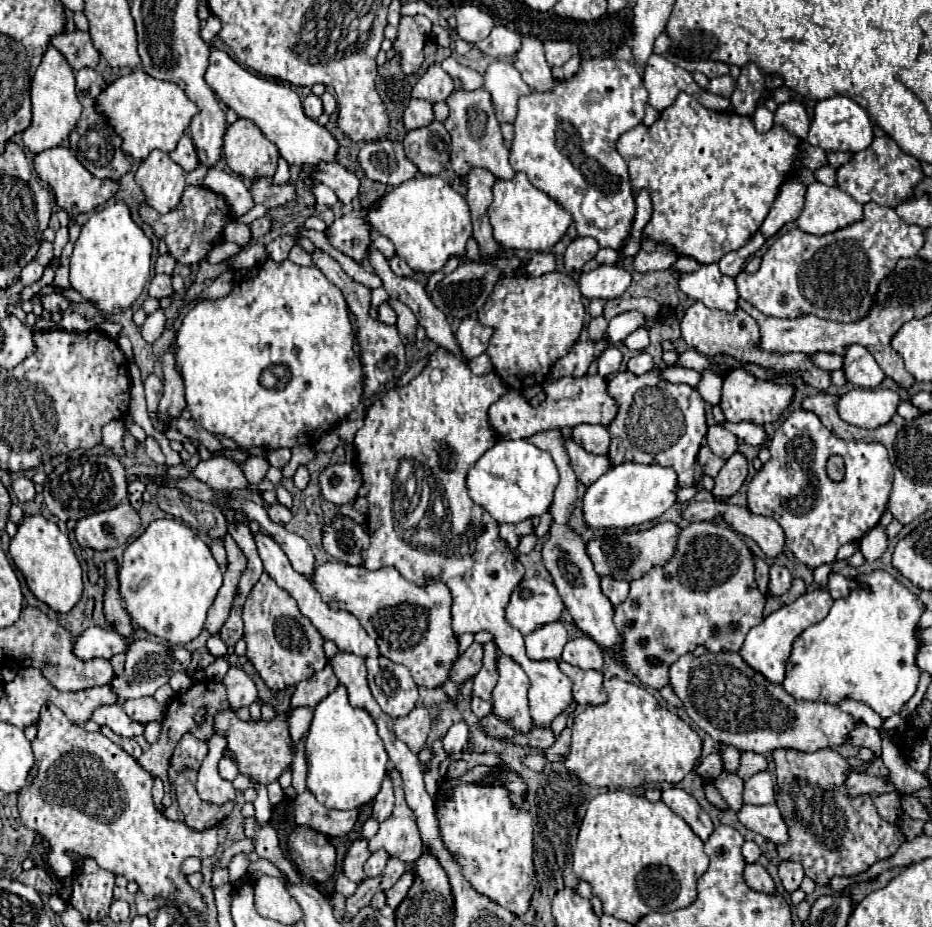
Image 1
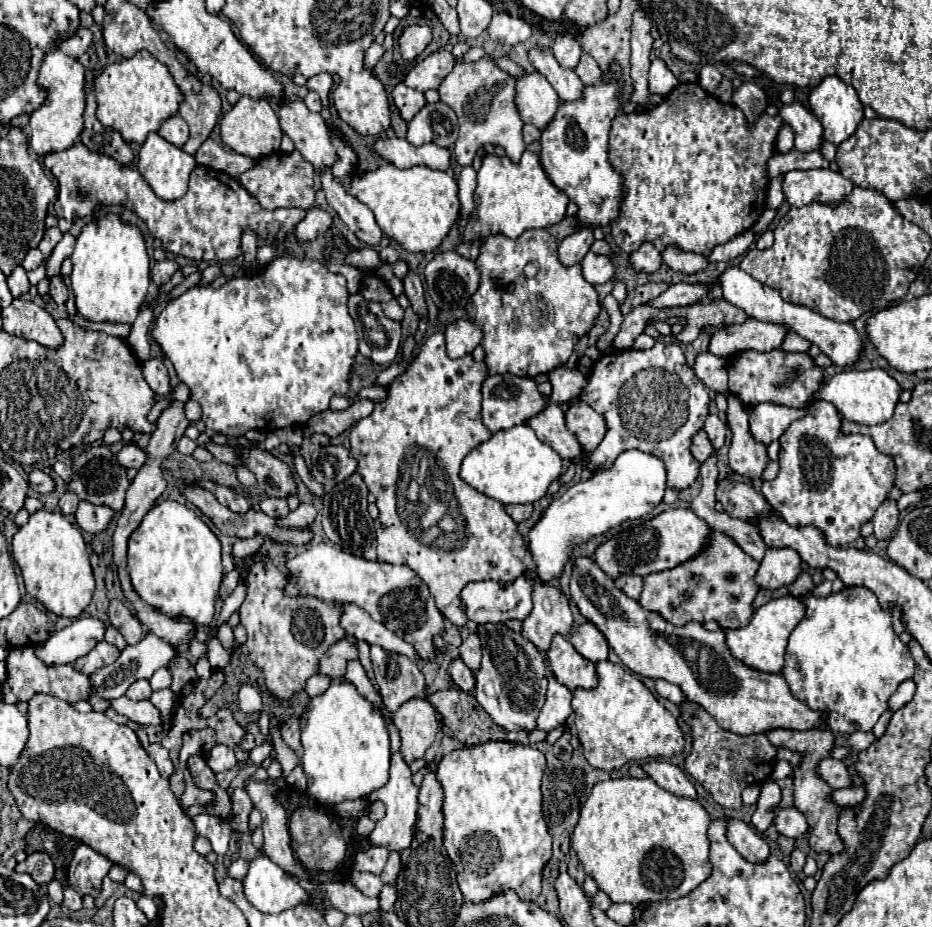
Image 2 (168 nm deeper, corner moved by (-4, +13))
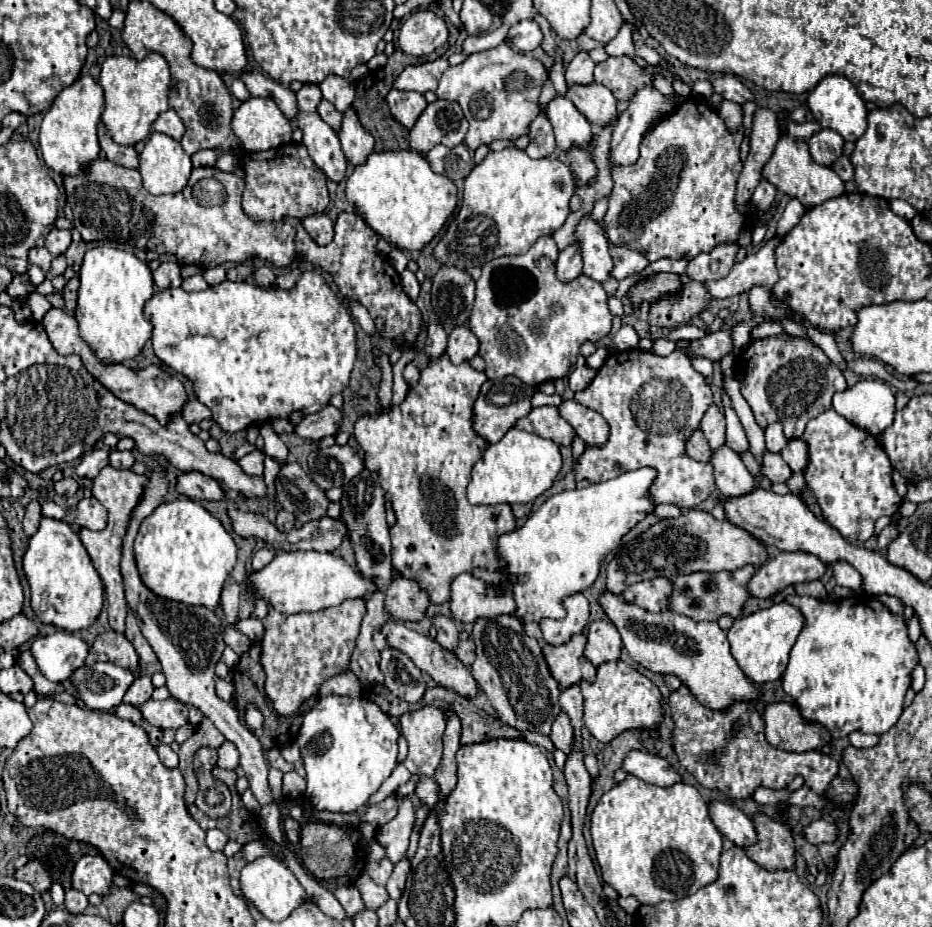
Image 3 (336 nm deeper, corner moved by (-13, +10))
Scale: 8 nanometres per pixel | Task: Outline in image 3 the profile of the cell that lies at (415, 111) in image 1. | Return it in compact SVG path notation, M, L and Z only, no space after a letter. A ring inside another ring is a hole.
M392 89L386 97L388 105L390 105L390 113L394 119L398 119L404 127L412 129L416 119L420 117L420 113L426 109L426 99L420 93L414 91L400 91L400 89Z

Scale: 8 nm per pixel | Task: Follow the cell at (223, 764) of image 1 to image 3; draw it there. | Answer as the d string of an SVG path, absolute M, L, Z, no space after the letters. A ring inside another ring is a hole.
M226 741L220 749L218 749L218 767L222 769L236 769L238 767L238 749L234 749L234 745L230 745L230 741Z

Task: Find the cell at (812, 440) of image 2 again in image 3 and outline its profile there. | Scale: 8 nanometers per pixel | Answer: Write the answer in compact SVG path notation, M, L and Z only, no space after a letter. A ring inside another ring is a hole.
M834 409L808 421L802 437L808 445L808 465L804 469L806 487L822 509L826 523L836 527L848 543L864 543L874 535L874 523L882 515L894 515L900 495L892 483L892 465L876 437L852 425Z

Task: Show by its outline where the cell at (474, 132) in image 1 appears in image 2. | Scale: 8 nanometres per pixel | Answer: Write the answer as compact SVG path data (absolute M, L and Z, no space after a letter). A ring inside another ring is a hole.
M483 56L477 62L457 62L455 68L443 78L439 86L441 100L449 104L457 118L459 118L459 138L453 146L455 158L461 166L469 166L473 162L473 156L481 146L493 144L503 146L507 156L517 162L525 150L523 136L521 136L521 114L517 114L517 106L513 102L515 94L515 82L513 76L501 70L491 56Z

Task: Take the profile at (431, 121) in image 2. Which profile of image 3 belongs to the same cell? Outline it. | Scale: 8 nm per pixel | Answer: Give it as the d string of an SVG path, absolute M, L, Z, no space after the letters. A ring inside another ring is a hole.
M434 101L418 117L410 129L410 147L418 153L428 153L434 145L456 147L464 141L468 121L458 103Z

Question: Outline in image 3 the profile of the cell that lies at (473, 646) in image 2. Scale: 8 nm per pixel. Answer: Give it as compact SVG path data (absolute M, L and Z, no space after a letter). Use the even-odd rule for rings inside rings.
M472 639L460 641L456 653L458 653L458 659L460 659L464 665L470 667L470 665L474 663L474 659L476 659L476 645L474 645L474 641L472 641Z

